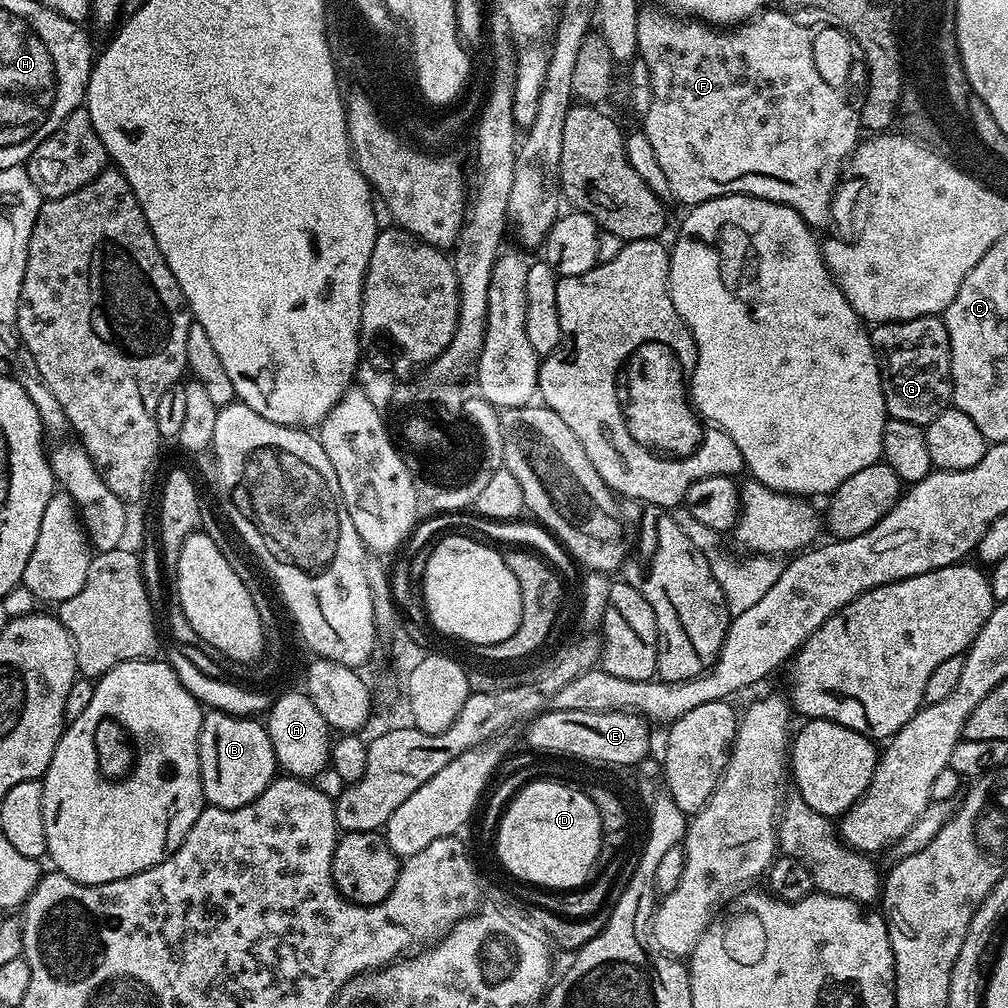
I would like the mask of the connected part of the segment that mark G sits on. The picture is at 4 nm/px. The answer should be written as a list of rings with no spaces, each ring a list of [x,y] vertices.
[[[923,316],[878,324],[871,333],[889,417],[921,426],[934,422],[934,418],[952,404],[950,334],[943,319],[940,316]]]

